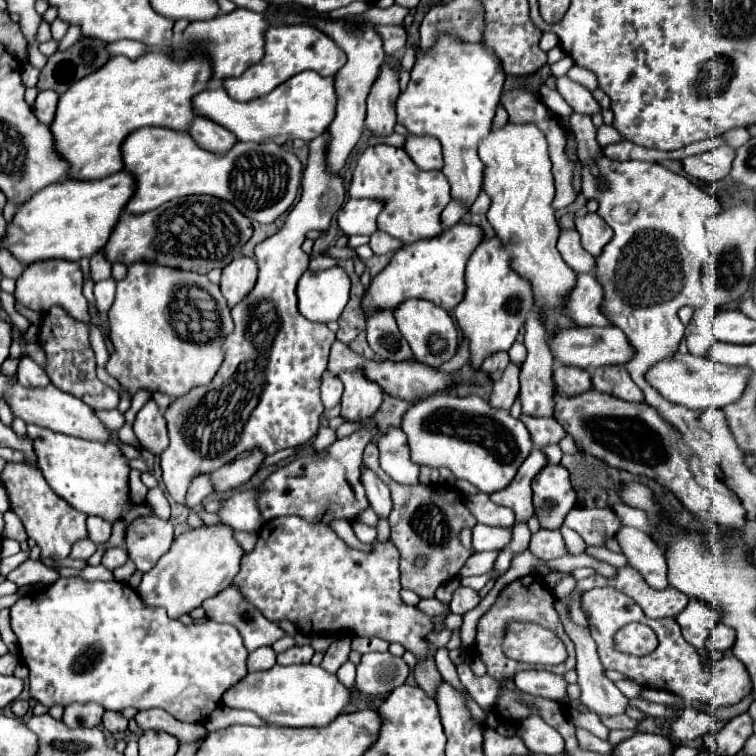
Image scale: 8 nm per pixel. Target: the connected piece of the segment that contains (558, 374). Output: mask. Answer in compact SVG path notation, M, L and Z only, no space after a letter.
M558 366L554 370L554 384L558 396L578 396L592 388L590 374L576 366Z

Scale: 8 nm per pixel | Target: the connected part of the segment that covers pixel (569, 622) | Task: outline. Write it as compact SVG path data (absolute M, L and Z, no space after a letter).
M556 600L554 602L554 608L560 616L560 622L566 630L566 634L570 636L570 640L576 644L576 656L578 656L578 664L576 664L576 674L578 674L578 686L580 686L580 700L590 708L594 710L598 716L608 716L608 714L622 714L628 706L628 698L616 688L616 684L612 680L606 678L604 674L604 666L598 658L598 652L596 652L596 642L592 640L590 636L590 628L588 626L578 626L570 616L568 616L568 610L566 606Z

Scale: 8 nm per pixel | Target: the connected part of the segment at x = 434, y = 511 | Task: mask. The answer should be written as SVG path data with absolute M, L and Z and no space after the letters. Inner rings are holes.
M370 442L364 450L364 464L388 484L392 492L392 512L388 516L390 528L392 528L392 542L400 550L400 572L402 572L402 588L414 590L420 598L432 598L436 588L440 584L446 584L448 580L456 578L460 568L466 564L470 550L466 550L460 540L458 532L462 528L474 528L476 518L464 508L462 494L456 488L446 488L442 484L436 486L424 486L418 484L416 488L408 488L402 484L396 484L384 470L378 468L378 448L374 442ZM424 556L428 558L424 568L414 566L414 558Z

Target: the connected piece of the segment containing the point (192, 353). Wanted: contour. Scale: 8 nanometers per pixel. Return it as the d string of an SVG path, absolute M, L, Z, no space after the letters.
M134 262L128 266L126 276L116 282L116 300L108 312L108 320L112 328L114 354L110 356L106 370L128 394L146 388L150 392L160 390L168 396L182 396L188 388L208 384L222 364L224 338L232 332L230 308L218 284L212 284L208 276L152 262Z

